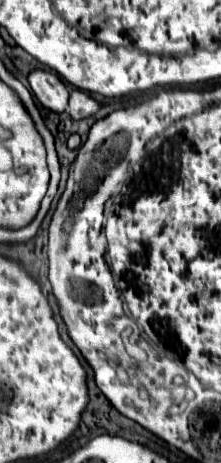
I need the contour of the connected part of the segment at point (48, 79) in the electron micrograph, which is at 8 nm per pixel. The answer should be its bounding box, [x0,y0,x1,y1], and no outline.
[28,70,70,112]

